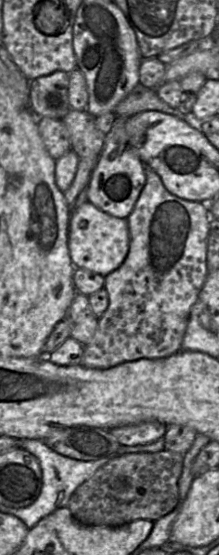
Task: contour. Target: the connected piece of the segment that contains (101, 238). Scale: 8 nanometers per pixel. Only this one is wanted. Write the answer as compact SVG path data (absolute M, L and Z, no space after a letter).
M89 201L72 209L68 229L68 248L76 268L84 268L105 277L124 262L129 251L129 242L127 218L114 217Z

